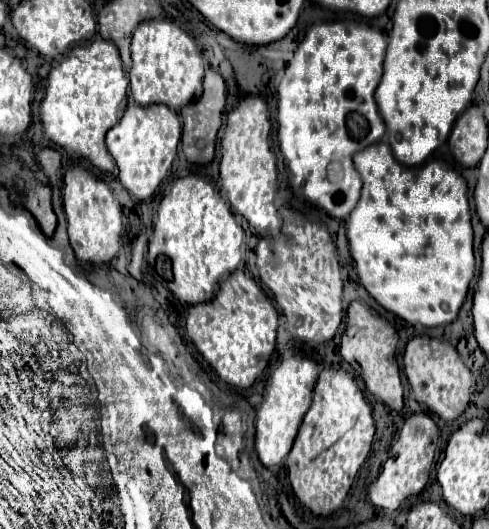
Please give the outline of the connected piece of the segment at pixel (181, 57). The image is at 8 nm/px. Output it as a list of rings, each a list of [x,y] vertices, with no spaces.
[[[168,19],[144,21],[132,35],[132,69],[128,73],[130,91],[138,105],[162,103],[178,111],[184,105],[196,101],[202,93],[202,77],[206,71],[204,59],[198,53],[194,41]]]

